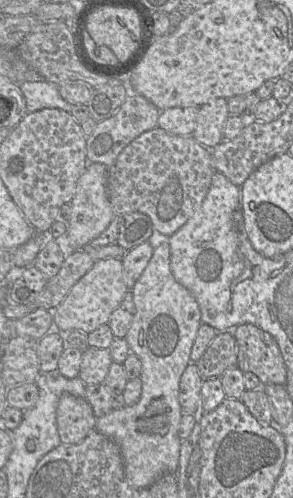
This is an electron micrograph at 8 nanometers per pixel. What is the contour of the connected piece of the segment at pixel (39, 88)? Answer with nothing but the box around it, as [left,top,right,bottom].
[18,82,74,113]

